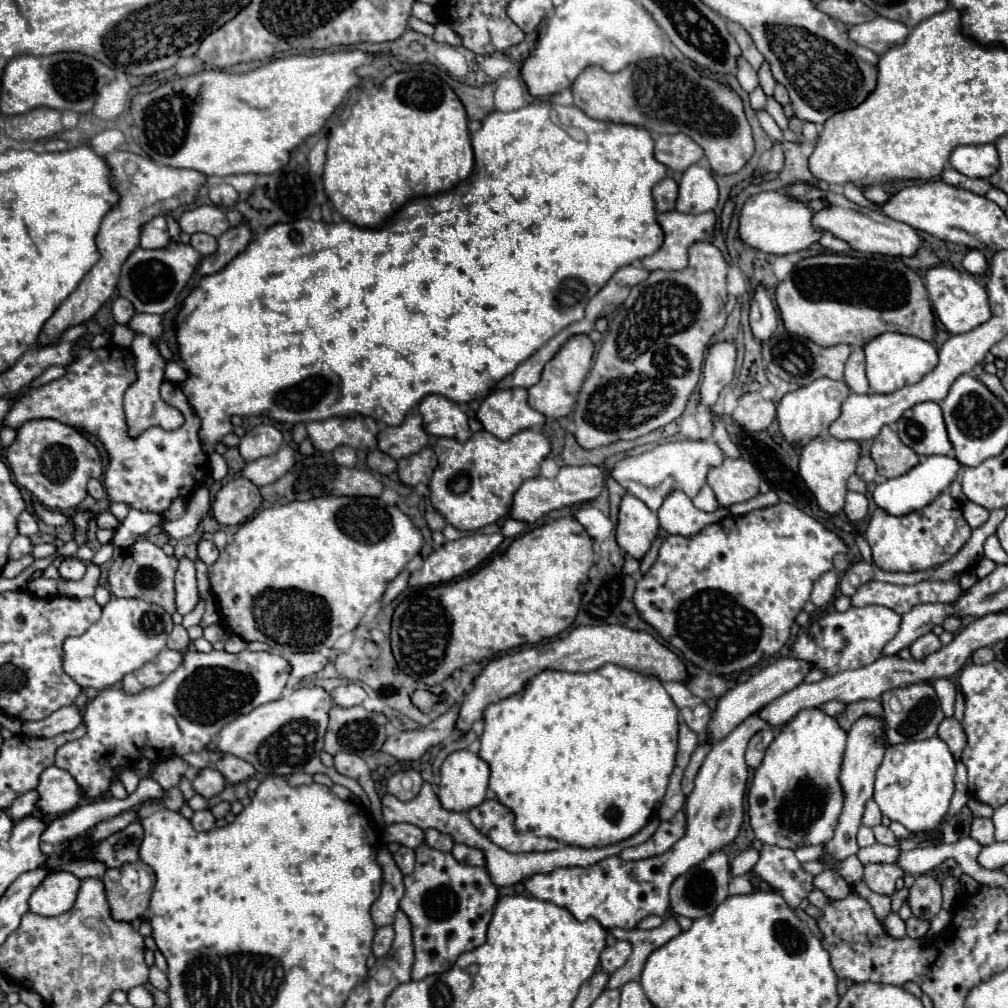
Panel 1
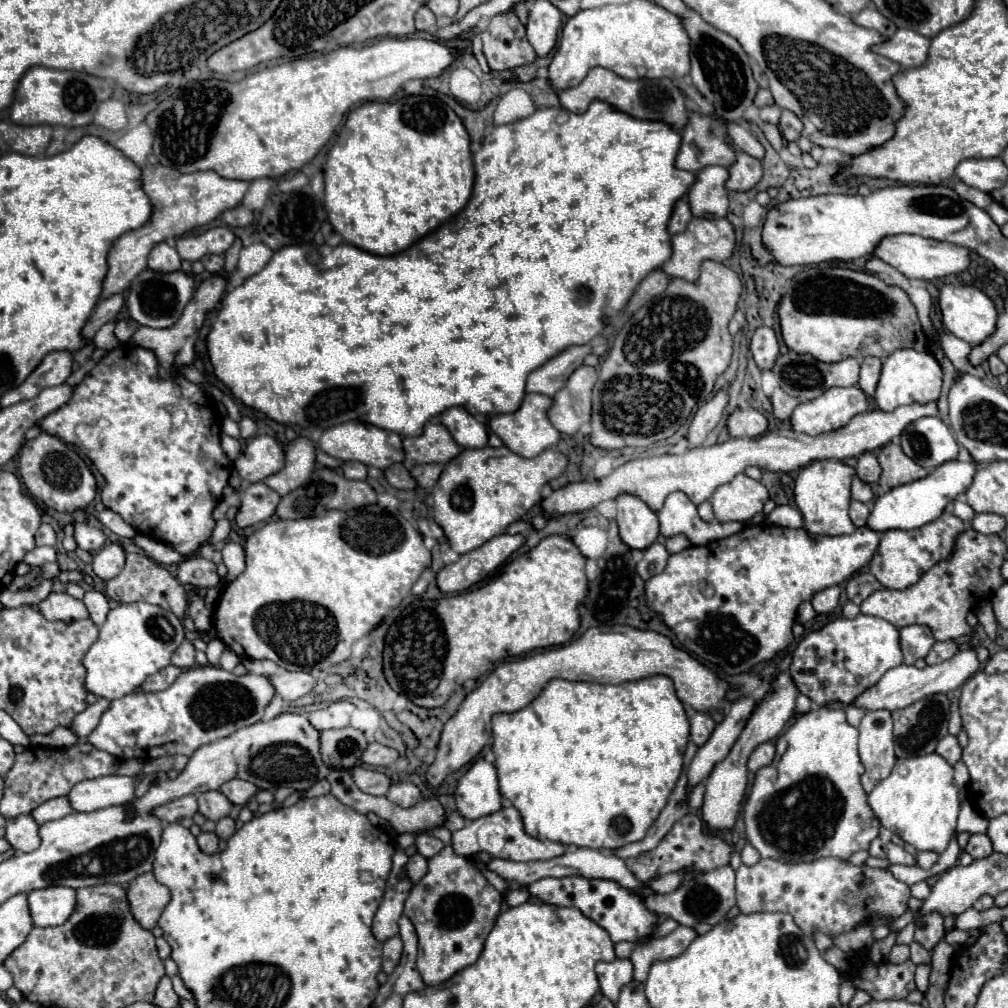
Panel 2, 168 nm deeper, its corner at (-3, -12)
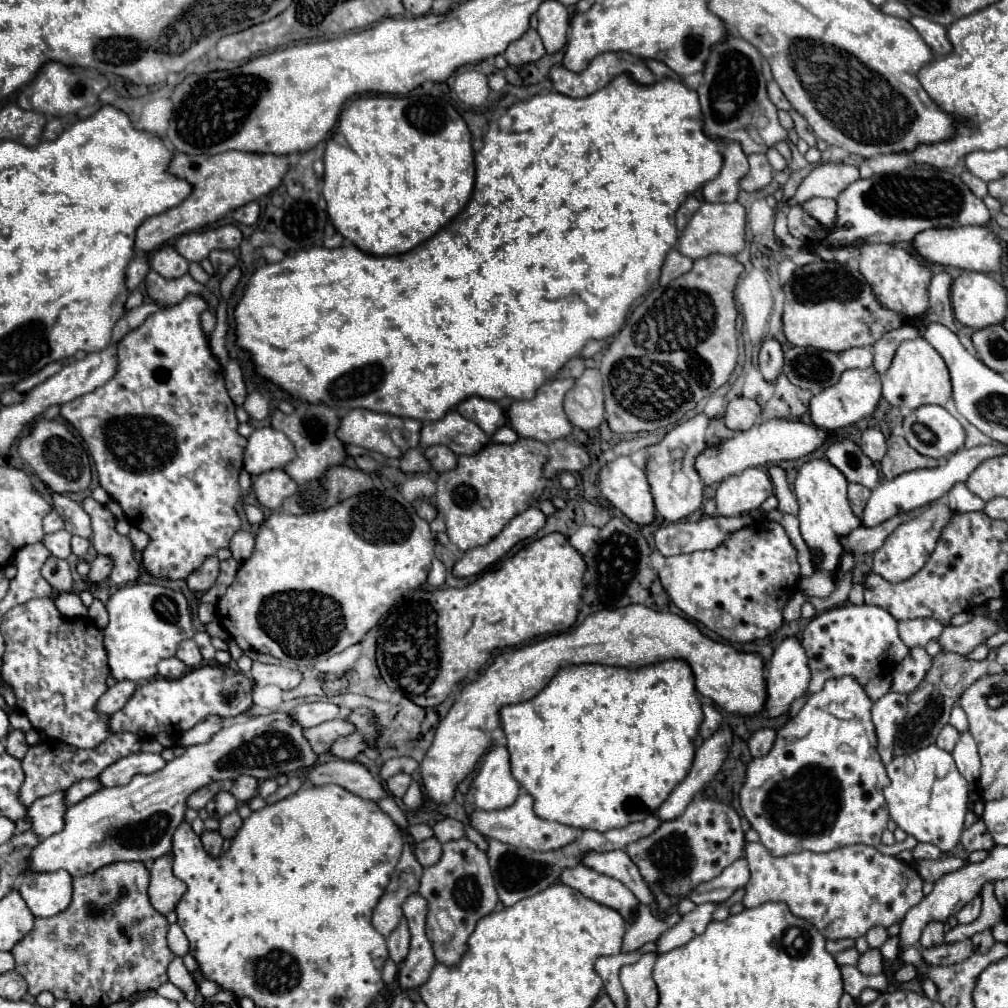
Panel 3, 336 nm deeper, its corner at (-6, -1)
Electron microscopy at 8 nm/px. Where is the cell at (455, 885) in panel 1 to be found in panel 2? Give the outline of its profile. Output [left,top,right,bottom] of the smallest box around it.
[404,846,502,986]

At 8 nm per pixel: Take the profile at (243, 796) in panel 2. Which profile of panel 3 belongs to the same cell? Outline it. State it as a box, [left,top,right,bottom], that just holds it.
[231,777,259,801]

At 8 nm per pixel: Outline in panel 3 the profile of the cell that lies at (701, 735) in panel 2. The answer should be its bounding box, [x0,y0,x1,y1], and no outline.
[699,705,723,737]

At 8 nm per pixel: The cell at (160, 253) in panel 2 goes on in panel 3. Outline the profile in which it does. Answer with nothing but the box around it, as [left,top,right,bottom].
[151,245,187,279]

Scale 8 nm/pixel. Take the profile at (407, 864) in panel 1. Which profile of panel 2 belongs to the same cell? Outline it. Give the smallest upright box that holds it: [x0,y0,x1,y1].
[408,854,428,882]

